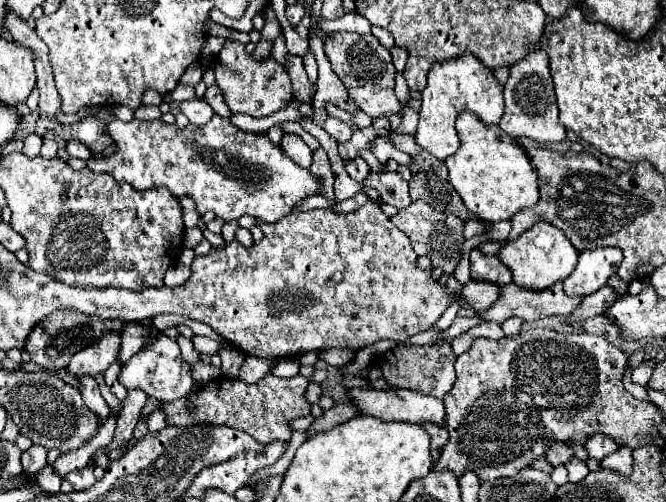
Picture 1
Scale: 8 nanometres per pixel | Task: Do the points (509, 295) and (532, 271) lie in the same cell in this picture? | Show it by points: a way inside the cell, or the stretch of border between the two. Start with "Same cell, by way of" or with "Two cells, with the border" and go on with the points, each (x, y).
Two cells, with the border (513, 281), (514, 284), (517, 284), (518, 286), (520, 286), (520, 288), (535, 291), (547, 290), (550, 286), (556, 285), (556, 282), (563, 281)

